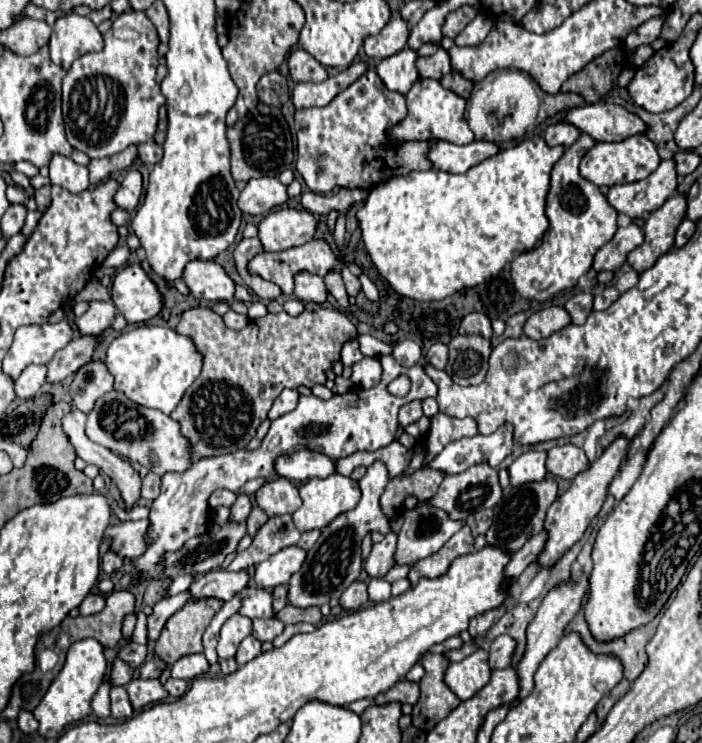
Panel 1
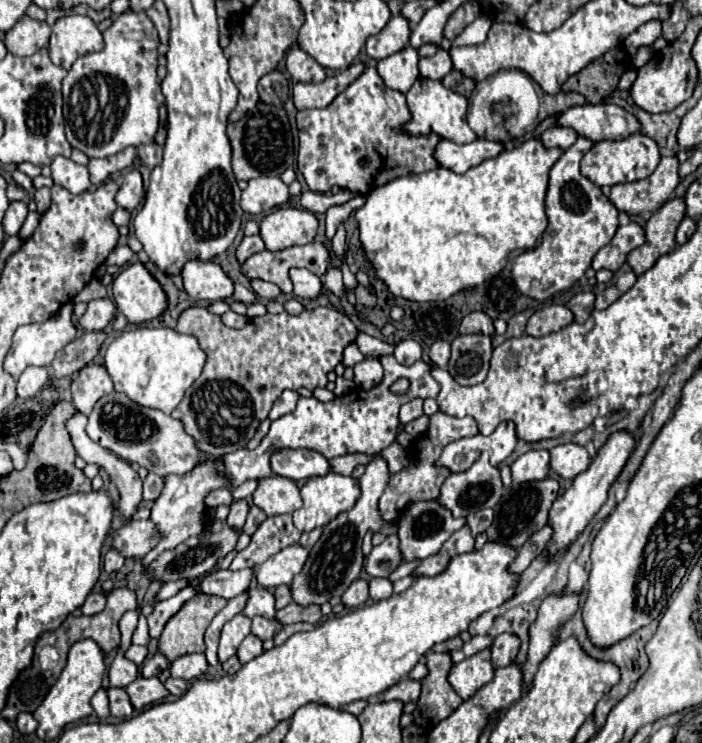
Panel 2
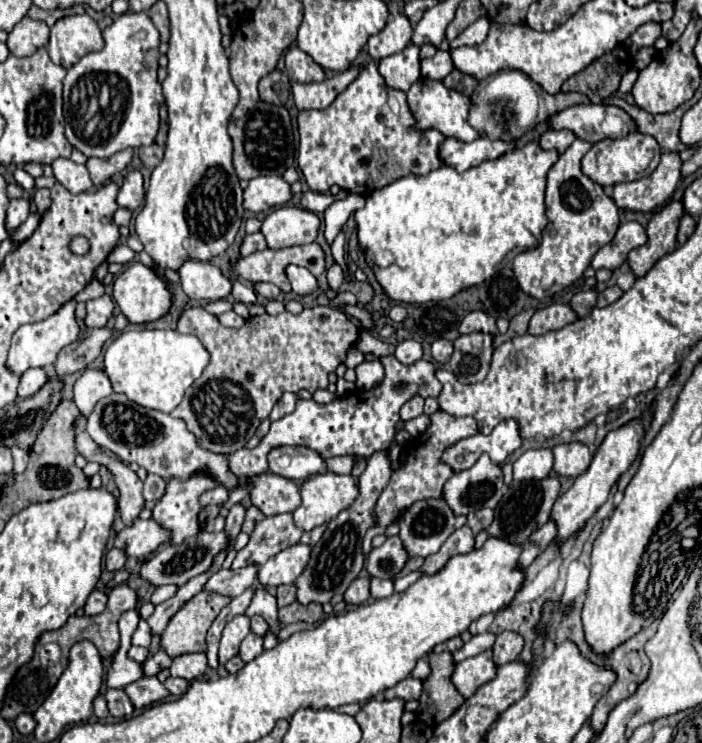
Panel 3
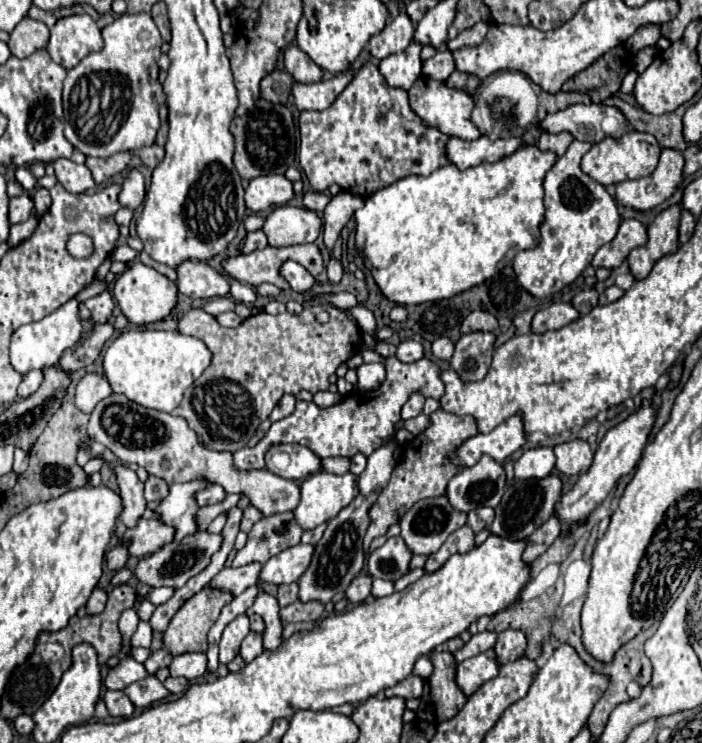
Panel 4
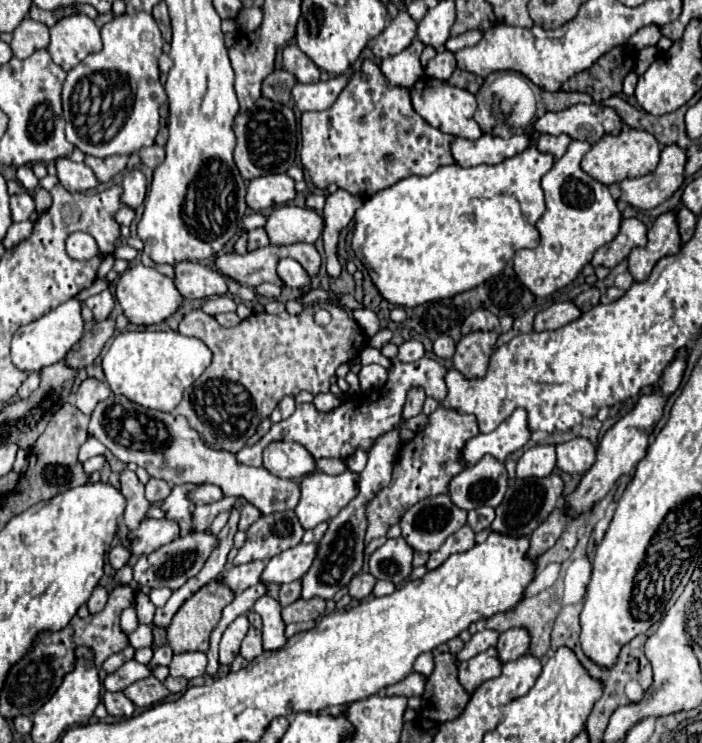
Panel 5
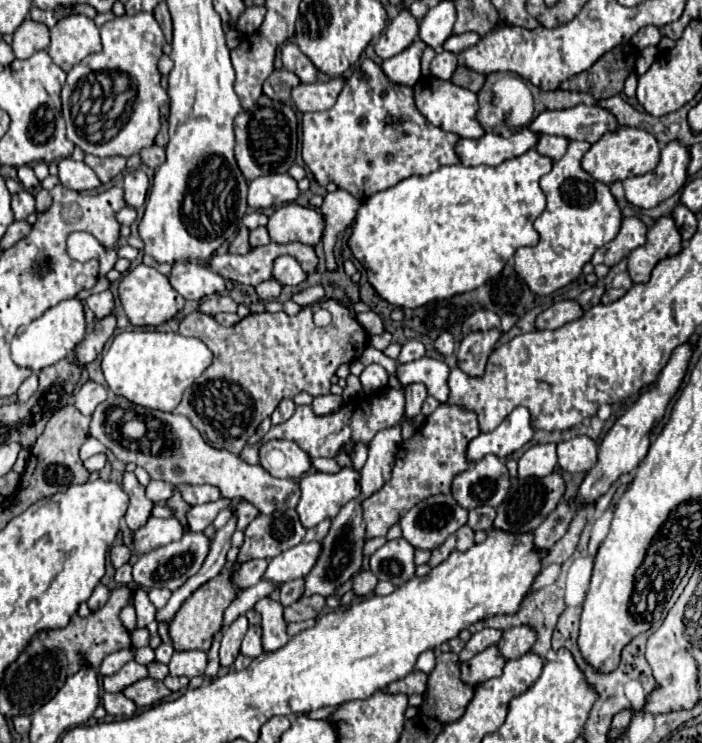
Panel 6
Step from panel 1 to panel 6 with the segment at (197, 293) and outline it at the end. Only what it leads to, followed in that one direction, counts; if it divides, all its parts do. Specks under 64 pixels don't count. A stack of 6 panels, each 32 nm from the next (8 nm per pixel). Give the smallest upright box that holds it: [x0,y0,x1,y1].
[170,262,224,300]

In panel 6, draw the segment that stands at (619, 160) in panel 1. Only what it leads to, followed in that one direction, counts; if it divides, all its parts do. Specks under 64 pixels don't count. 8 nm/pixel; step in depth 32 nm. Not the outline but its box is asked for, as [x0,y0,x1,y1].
[582,126,660,184]

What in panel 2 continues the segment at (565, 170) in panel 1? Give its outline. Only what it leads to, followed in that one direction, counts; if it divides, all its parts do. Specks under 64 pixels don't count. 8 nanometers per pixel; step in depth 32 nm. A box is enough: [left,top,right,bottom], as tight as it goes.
[512,138,618,300]

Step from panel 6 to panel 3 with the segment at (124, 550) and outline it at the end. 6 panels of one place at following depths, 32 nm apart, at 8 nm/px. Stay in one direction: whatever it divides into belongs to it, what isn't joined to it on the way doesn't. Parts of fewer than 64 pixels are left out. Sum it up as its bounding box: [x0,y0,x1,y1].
[106,548,126,572]

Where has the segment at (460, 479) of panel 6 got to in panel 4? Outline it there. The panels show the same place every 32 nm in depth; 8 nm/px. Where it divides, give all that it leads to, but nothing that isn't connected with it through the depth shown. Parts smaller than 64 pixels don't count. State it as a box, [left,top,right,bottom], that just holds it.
[446,454,506,512]

